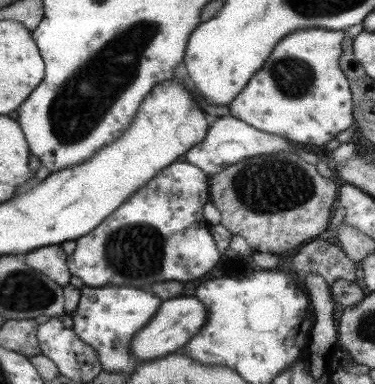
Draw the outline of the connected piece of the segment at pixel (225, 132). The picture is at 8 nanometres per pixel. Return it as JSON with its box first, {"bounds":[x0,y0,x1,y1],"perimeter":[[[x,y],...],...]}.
{"bounds":[185,115,293,176],"perimeter":[[[229,115],[219,118],[212,124],[205,139],[185,153],[185,159],[212,176],[244,159],[268,153],[291,151],[291,149],[293,149],[293,144],[285,137],[265,133],[264,130],[259,130],[256,126],[249,125],[248,122]]]}

